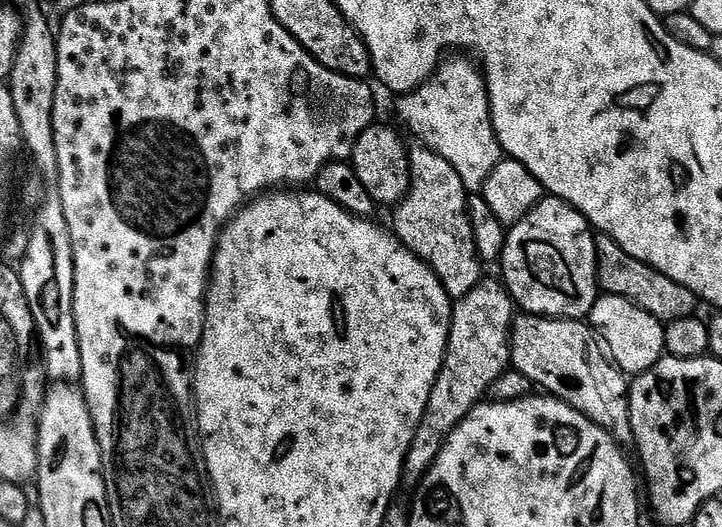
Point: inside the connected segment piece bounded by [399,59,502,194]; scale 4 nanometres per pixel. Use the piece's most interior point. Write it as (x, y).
(450, 114)

